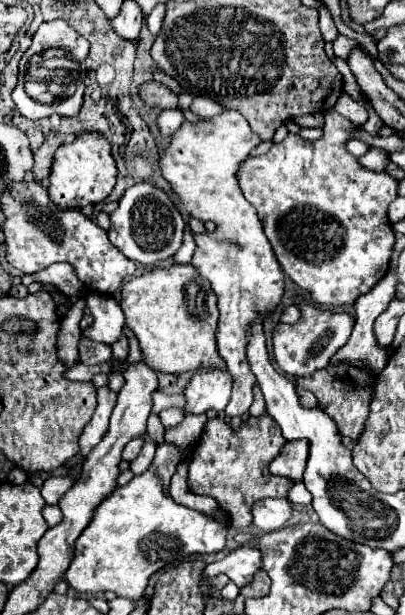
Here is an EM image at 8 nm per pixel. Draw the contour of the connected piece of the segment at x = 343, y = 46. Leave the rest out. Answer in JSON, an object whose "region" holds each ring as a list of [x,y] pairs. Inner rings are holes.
{"region":[[[339,34],[337,36],[337,40],[333,42],[333,52],[335,52],[335,56],[339,56],[339,58],[347,58],[347,54],[351,54],[351,50],[357,46],[357,42],[355,40],[351,40],[351,38],[347,38],[347,36],[343,36],[343,34]]]}

